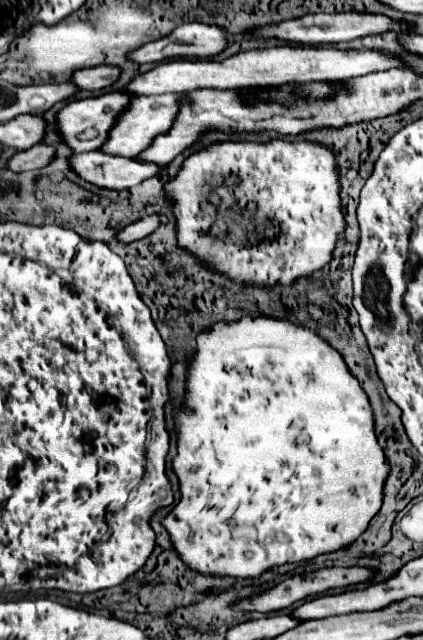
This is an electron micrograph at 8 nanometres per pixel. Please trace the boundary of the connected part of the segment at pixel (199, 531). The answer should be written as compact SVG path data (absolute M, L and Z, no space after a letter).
M253 314L253 318L239 318L237 322L217 322L217 326L213 326L213 330L205 330L205 334L197 334L197 346L193 350L193 360L189 360L189 370L187 370L187 382L185 382L185 396L183 396L183 404L179 408L175 408L173 412L173 420L175 420L175 430L179 434L177 438L177 456L173 458L173 472L179 478L179 492L181 492L181 500L177 506L173 506L173 510L169 512L169 516L163 520L163 526L167 528L169 536L171 536L171 544L175 548L175 552L179 554L181 562L193 570L199 572L201 576L207 578L259 578L263 576L267 570L275 568L275 566L283 566L283 564L291 564L291 562L305 562L311 560L319 554L331 554L337 552L341 548L347 548L349 544L353 544L369 526L369 522L357 522L359 518L373 518L377 514L377 508L383 506L383 494L385 494L385 482L389 476L389 462L385 458L385 450L379 444L377 438L377 430L375 430L375 418L373 418L373 408L369 406L369 398L365 394L365 390L361 388L359 380L353 378L353 374L349 374L345 360L341 358L341 354L337 354L321 336L317 336L313 330L309 330L307 326L293 326L293 322L285 322L279 318L265 318L265 314Z

